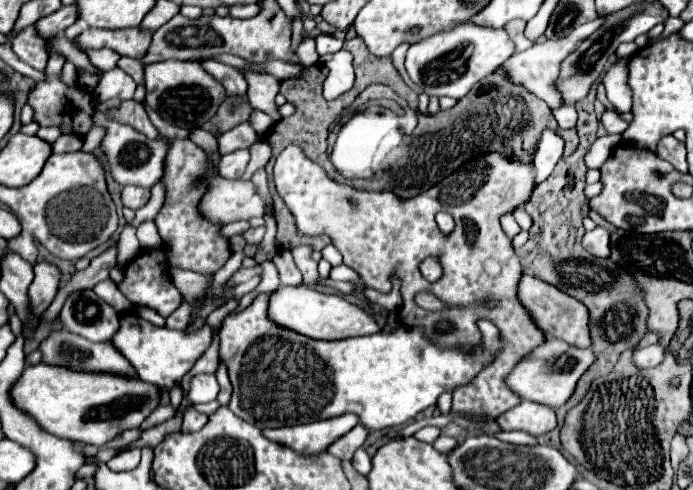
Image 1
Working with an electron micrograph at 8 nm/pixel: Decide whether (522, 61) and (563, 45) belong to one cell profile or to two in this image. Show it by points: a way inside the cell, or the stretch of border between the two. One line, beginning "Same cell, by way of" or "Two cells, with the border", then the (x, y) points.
Same cell, by way of (542, 56)

